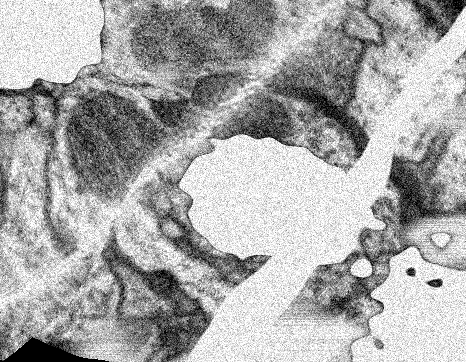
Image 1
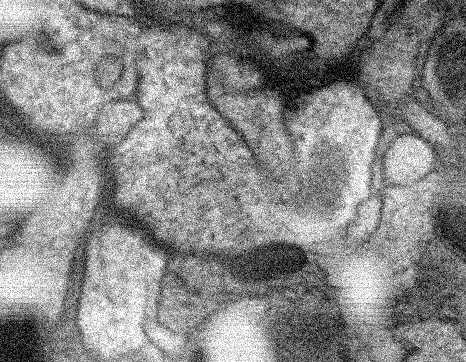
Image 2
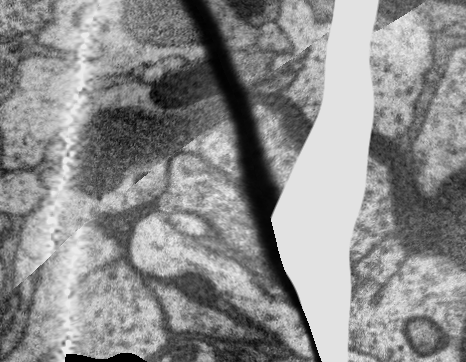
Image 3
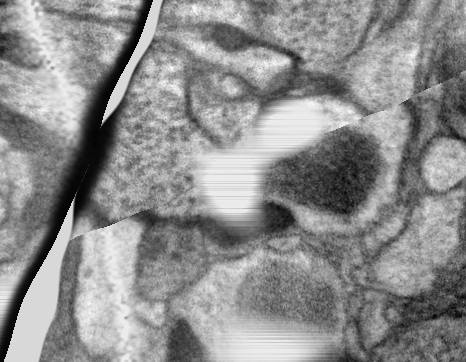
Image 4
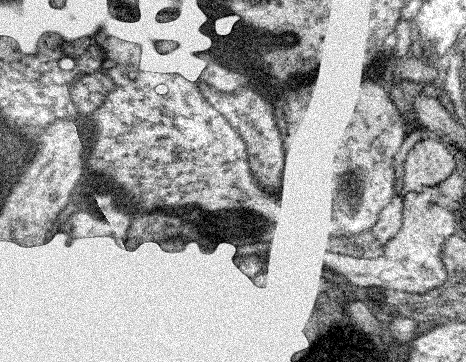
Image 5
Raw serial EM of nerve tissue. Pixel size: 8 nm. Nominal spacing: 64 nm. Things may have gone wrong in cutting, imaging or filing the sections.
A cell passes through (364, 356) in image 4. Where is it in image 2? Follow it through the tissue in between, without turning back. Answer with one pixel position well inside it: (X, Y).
(358, 354)

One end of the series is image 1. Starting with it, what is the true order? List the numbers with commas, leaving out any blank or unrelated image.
1, 3, 4, 2, 5

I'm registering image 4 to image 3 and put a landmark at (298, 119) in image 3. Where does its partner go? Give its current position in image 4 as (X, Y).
(90, 223)

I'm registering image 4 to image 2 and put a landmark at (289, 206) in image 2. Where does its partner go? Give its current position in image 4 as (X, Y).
(296, 188)

